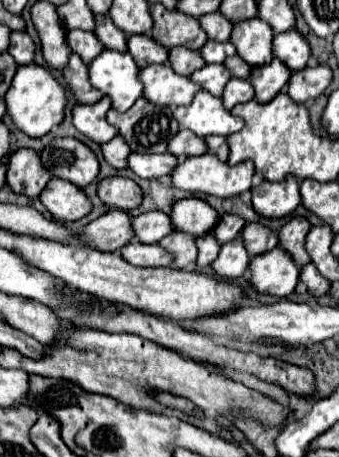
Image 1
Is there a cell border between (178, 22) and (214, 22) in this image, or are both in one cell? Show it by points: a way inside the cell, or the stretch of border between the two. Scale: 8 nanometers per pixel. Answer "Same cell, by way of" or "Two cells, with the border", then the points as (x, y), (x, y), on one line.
Two cells, with the border (199, 18), (200, 25), (208, 34), (209, 40)

